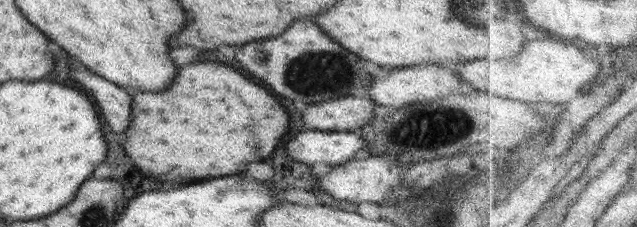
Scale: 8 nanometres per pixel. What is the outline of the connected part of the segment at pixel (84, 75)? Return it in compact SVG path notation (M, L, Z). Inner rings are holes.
M74 64L70 68L72 80L82 84L86 94L98 108L104 122L110 126L112 132L124 132L130 124L130 94L124 92L120 86L102 80L102 76L90 72L88 68Z

